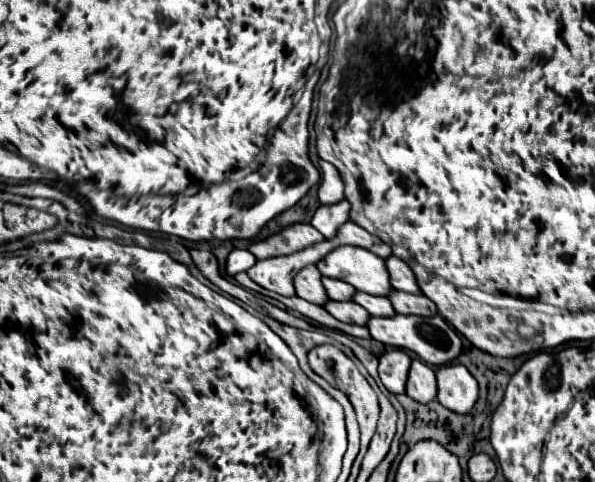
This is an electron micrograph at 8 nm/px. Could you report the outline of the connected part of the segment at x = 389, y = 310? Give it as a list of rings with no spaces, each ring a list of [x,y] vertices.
[[[355,292],[353,300],[359,306],[363,306],[371,316],[393,316],[395,314],[389,298],[385,298],[385,296],[371,296],[365,292]]]

